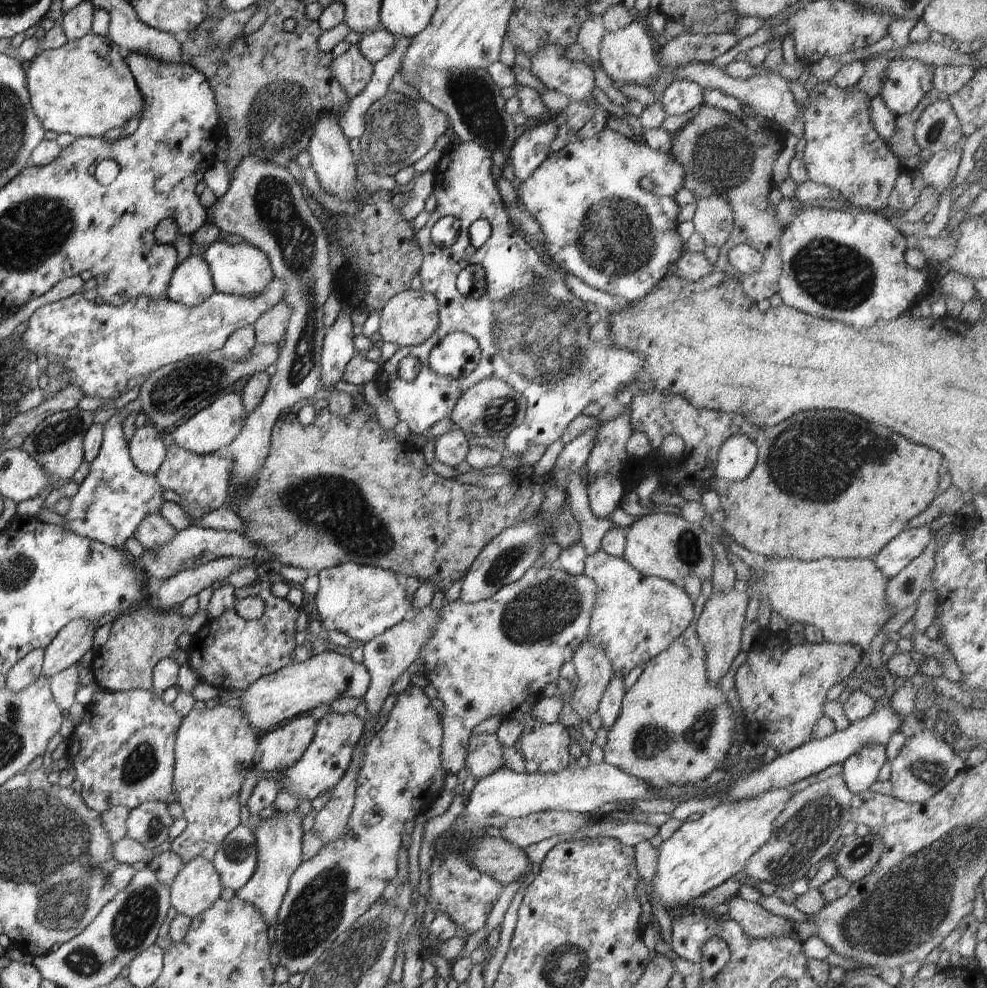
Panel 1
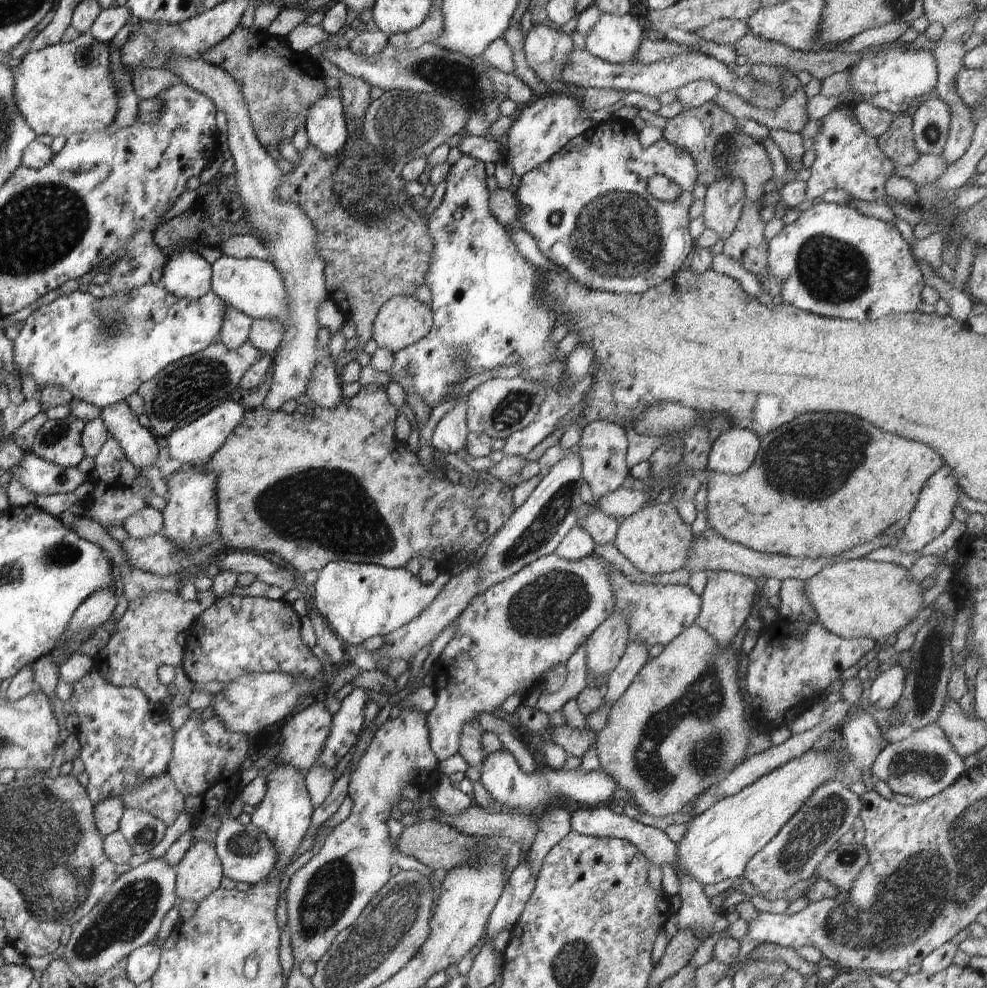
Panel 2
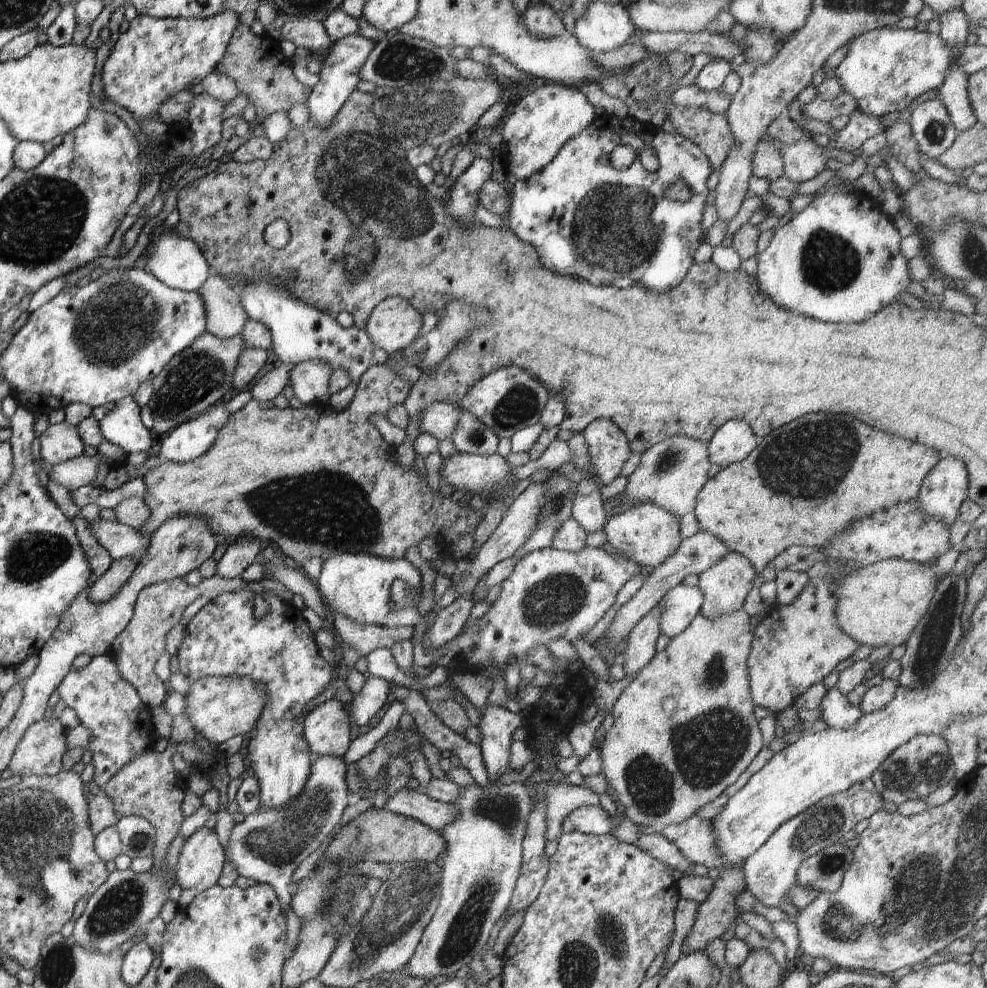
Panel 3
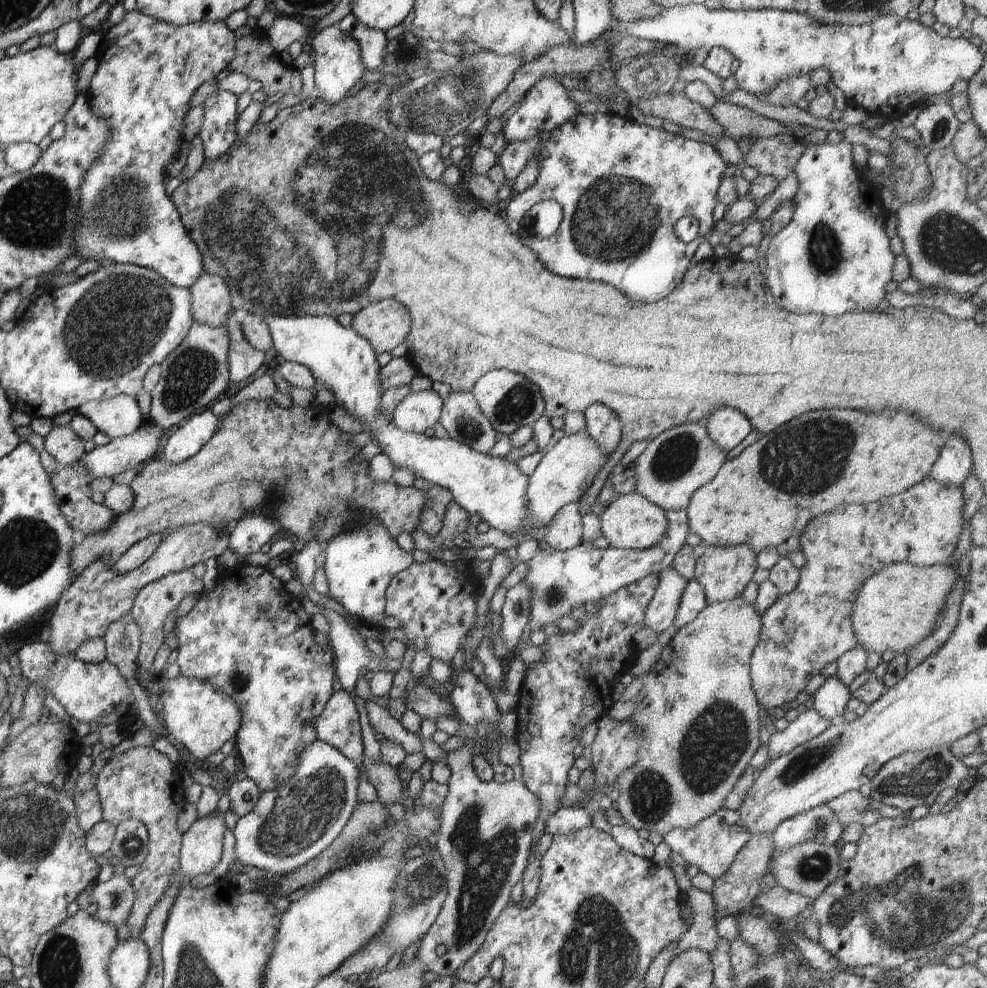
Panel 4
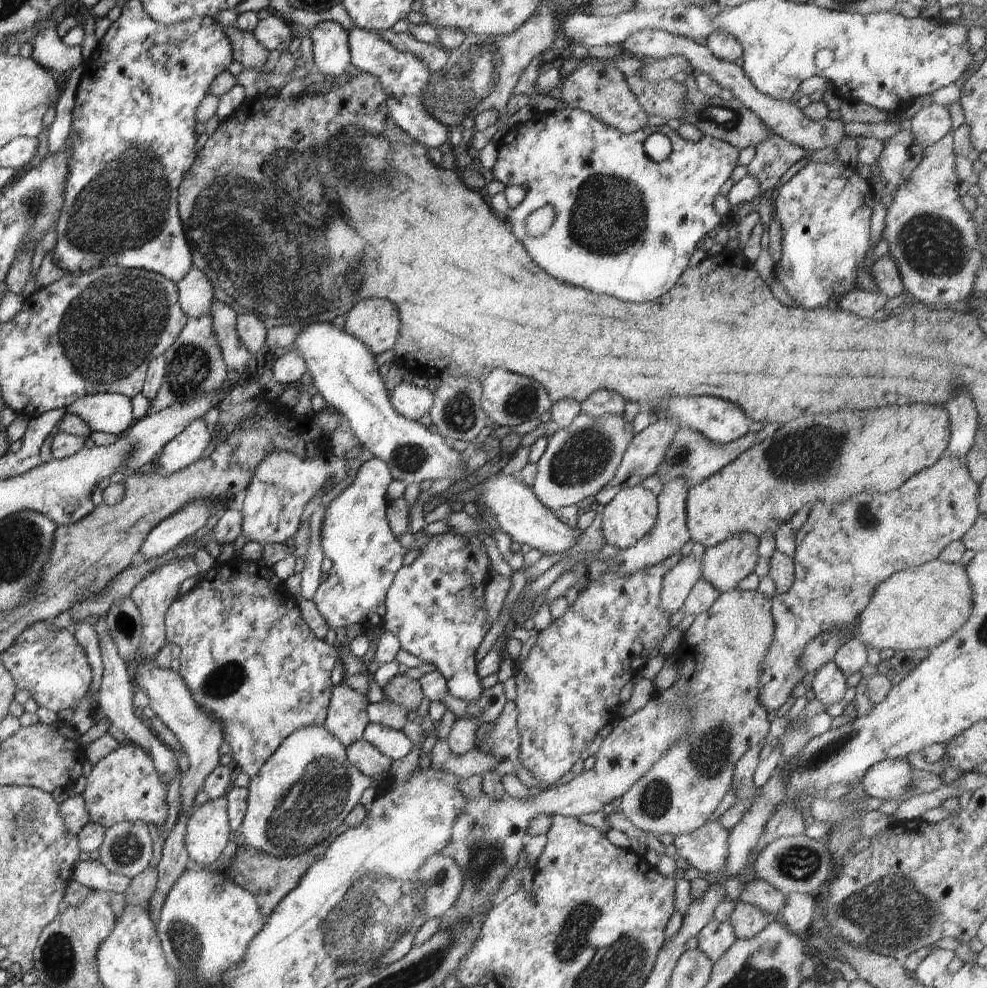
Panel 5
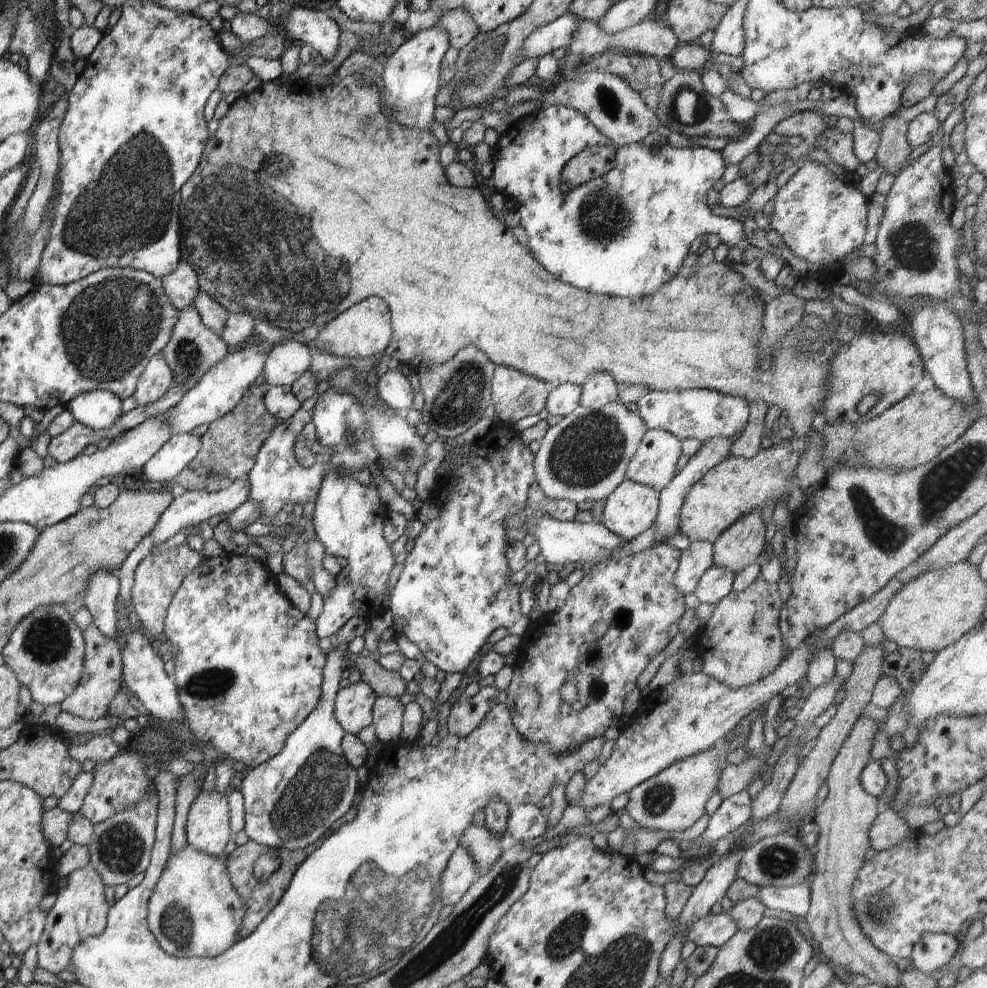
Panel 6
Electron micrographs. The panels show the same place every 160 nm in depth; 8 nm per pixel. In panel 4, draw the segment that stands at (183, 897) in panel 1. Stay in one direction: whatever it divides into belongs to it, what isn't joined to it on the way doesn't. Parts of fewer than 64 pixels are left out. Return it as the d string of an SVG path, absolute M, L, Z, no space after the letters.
M227 794L219 798L217 809L205 817L197 817L182 835L179 870L183 876L202 876L214 870L222 856L222 840L226 830L224 815L230 799Z

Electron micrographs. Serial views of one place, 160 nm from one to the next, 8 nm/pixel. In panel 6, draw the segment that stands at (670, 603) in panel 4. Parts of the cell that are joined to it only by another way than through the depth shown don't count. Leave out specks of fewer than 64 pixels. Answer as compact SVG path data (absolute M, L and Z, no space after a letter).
M694 541L681 551L679 567L675 574L676 588L685 596L696 590L702 575L714 566L713 543Z

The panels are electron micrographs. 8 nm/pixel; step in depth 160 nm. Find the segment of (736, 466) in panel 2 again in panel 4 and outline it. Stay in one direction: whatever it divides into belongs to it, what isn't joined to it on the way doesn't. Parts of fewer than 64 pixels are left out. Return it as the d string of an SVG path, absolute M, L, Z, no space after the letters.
M732 408L713 410L705 420L704 426L709 437L727 453L736 448L753 430L750 421Z

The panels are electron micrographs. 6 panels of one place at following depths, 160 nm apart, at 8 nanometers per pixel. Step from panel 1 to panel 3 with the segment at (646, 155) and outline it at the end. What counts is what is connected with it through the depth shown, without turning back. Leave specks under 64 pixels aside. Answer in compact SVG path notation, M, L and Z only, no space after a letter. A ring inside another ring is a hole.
M629 114L626 117L616 116L598 116L594 119L585 129L582 129L577 135L574 135L568 142L564 143L564 146L560 149L560 152L554 157L554 160L548 166L545 166L540 172L534 173L527 179L517 179L510 188L511 203L509 206L509 212L505 215L505 225L511 230L522 242L534 247L540 262L553 273L566 276L574 276L578 278L578 270L580 270L580 278L594 284L594 286L618 286L618 288L628 288L628 286L642 286L646 290L654 290L654 292L666 292L666 290L672 290L676 288L684 277L687 275L688 269L695 262L695 252L698 247L705 240L706 232L702 228L703 212L705 211L705 205L707 204L708 194L708 177L712 174L711 162L708 157L700 150L700 147L692 142L689 138L680 134L669 134L663 131L662 128L655 128L651 124L642 124L635 120ZM626 144L631 146L636 153L636 158L632 165L626 171L619 171L612 167L610 163L610 153L616 146ZM644 148L652 148L655 150L658 158L659 168L650 172L646 168L642 167L640 162L640 152ZM676 181L682 181L686 183L686 186L690 189L690 198L686 202L680 202L665 195L667 188Z

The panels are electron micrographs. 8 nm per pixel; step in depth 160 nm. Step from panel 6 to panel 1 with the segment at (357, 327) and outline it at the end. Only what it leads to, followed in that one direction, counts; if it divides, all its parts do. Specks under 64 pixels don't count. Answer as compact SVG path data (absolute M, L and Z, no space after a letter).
M423 289L402 292L394 296L381 311L380 328L376 339L382 342L398 344L398 347L410 347L423 344L432 337L440 326L440 308L434 294Z

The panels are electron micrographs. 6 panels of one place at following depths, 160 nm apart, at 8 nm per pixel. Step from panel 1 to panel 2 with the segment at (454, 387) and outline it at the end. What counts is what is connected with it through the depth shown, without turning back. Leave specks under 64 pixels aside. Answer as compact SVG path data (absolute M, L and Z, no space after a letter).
M463 155L451 166L443 200L427 218L428 232L433 240L433 255L425 284L431 290L433 300L433 325L424 338L393 354L394 362L388 372L393 389L404 394L415 392L422 396L430 408L434 408L451 393L456 383L462 384L474 373L498 369L499 366L522 366L520 375L525 379L541 382L546 391L544 402L534 420L527 427L505 438L503 452L506 457L525 457L546 436L552 434L562 416L582 400L589 376L571 389L563 389L559 384L565 360L558 360L556 348L571 330L570 320L556 324L558 319L555 314L545 306L541 294L547 279L536 266L518 253L506 232L508 228L500 224L490 212L490 193L486 187L486 178L485 164L481 160Z

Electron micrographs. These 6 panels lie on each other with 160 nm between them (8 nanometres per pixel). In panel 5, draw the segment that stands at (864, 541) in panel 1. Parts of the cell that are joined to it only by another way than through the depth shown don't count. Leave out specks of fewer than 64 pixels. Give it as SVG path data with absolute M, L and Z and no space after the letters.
M910 404L910 406L884 406L884 408L874 408L874 410L846 410L846 412L830 412L830 414L810 415L807 417L798 417L797 419L783 423L779 430L772 436L768 436L762 442L755 444L746 452L743 452L736 460L721 468L716 474L712 474L687 490L685 509L687 518L687 527L691 541L700 543L705 547L711 547L720 544L724 539L732 535L748 531L754 533L758 538L766 530L775 531L778 524L786 522L804 506L804 504L814 504L816 501L827 503L844 502L844 498L850 498L852 494L858 494L862 490L868 492L885 493L900 488L904 482L913 474L931 467L939 461L939 458L946 454L947 446L951 437L951 426L948 420L948 414L940 406L930 406L930 404Z

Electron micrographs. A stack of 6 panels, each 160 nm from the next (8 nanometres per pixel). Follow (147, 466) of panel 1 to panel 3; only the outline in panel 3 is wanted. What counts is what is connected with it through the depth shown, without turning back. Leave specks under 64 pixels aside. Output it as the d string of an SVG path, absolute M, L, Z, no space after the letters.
M127 396L93 408L92 416L98 421L102 436L120 446L126 454L148 453L152 438L140 419L140 409L141 406Z

